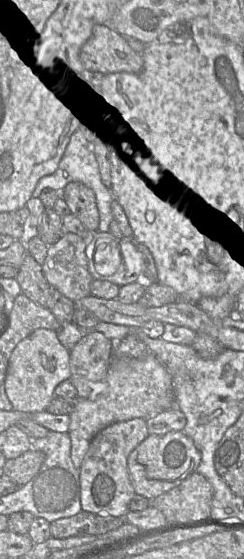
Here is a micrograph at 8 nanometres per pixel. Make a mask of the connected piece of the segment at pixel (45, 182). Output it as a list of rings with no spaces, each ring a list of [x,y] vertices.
[[[75,131],[72,134],[57,170],[54,173],[46,175],[40,179],[32,197],[39,198],[42,191],[45,189],[63,191],[66,185],[70,182],[81,182],[93,190],[96,197],[100,219],[98,232],[110,232],[110,223],[114,219],[111,204],[115,198],[112,190],[108,189],[101,180],[99,166],[94,155],[94,145],[89,144],[79,131]]]

